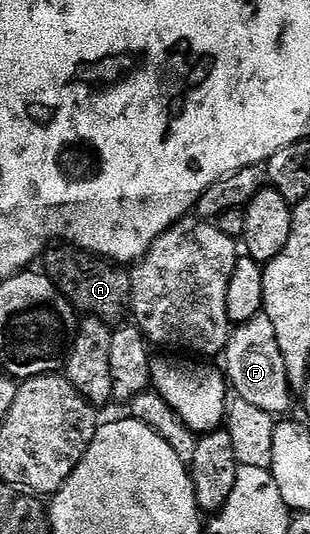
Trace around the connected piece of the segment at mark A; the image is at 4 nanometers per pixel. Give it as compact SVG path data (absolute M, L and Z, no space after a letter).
M74 245L48 246L42 263L42 270L55 282L59 292L70 301L76 312L104 321L128 314L131 306L131 272L126 266L104 259L102 255L81 251Z

